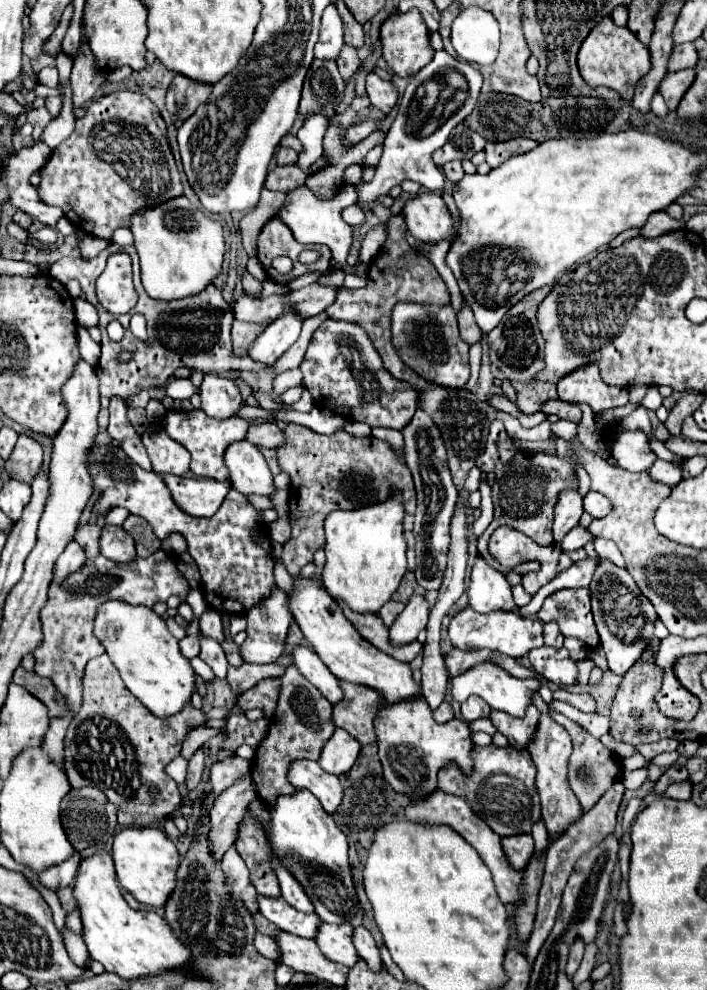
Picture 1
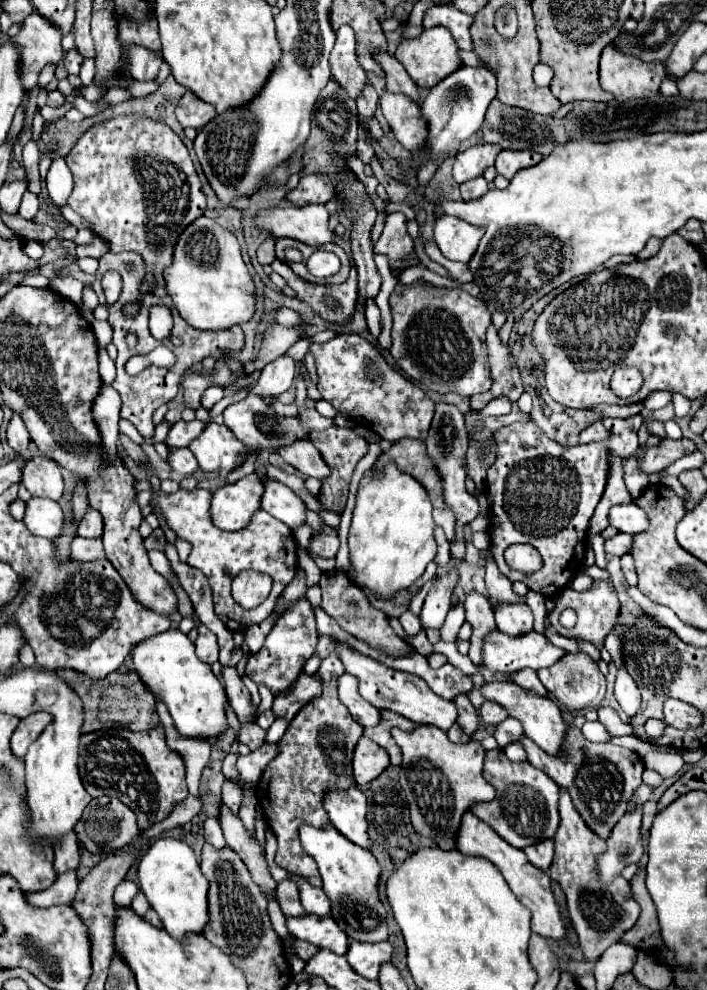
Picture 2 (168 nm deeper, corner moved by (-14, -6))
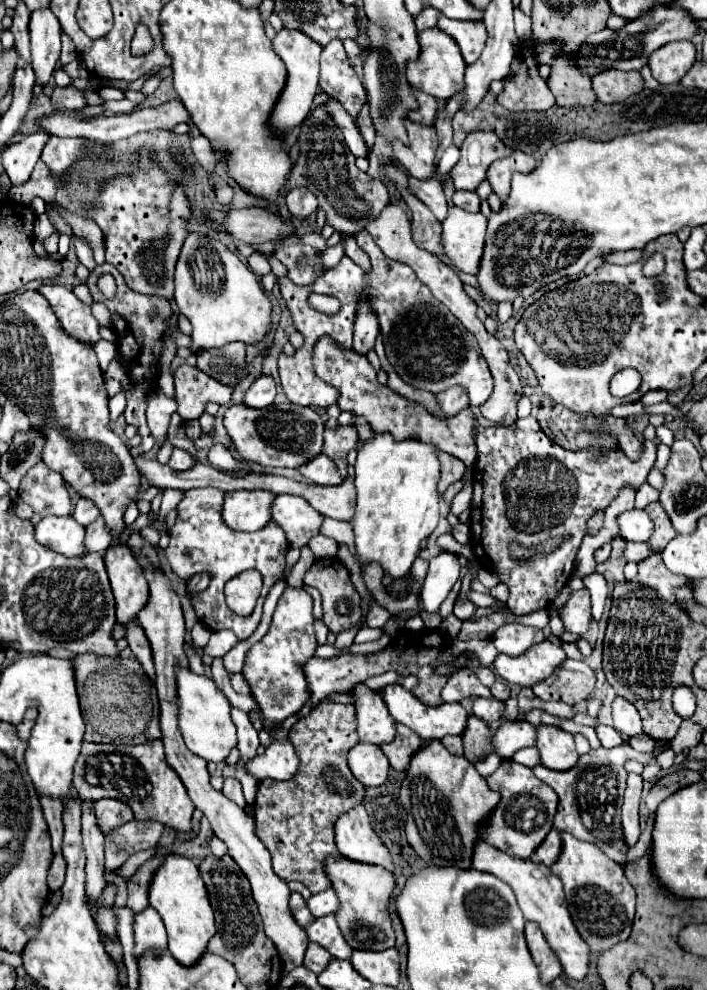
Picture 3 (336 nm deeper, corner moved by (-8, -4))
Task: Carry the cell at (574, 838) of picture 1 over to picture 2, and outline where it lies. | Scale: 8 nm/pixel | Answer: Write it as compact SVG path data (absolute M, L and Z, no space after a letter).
M643 783L643 785L635 791L633 799L629 801L629 809L633 809L633 807L635 807L635 805L639 805L639 803L645 803L645 799L649 799L651 791L653 791L653 787L651 787L651 785L647 785L647 783Z

